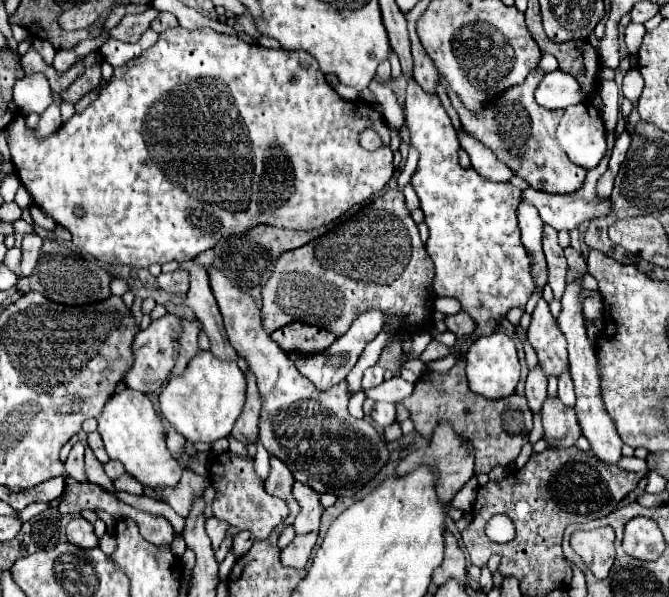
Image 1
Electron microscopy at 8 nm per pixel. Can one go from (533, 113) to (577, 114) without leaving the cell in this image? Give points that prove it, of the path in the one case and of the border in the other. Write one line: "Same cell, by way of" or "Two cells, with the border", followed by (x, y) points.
Two cells, with the border (563, 110), (563, 117), (560, 119), (555, 132), (556, 139), (562, 151), (568, 156), (568, 159), (587, 170)

